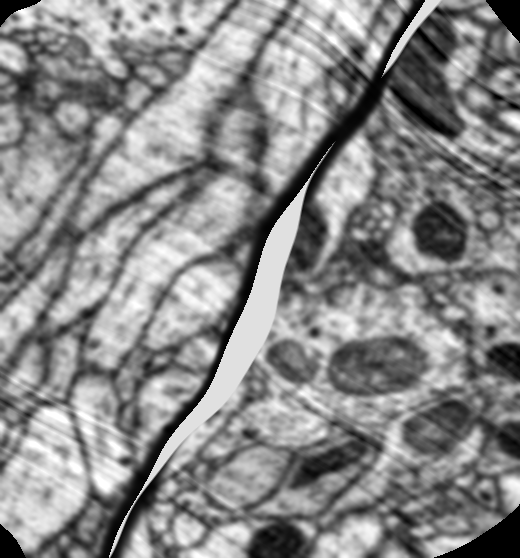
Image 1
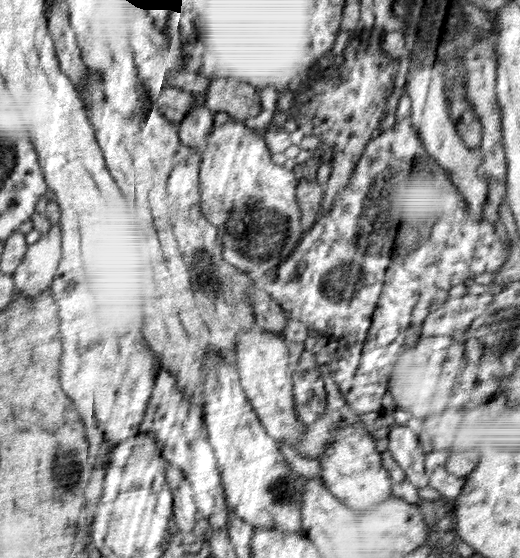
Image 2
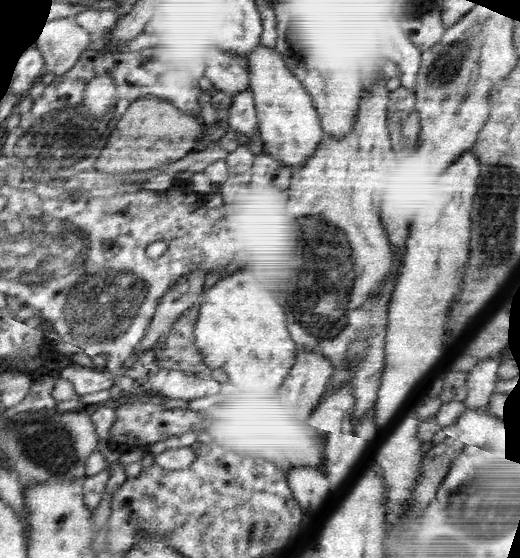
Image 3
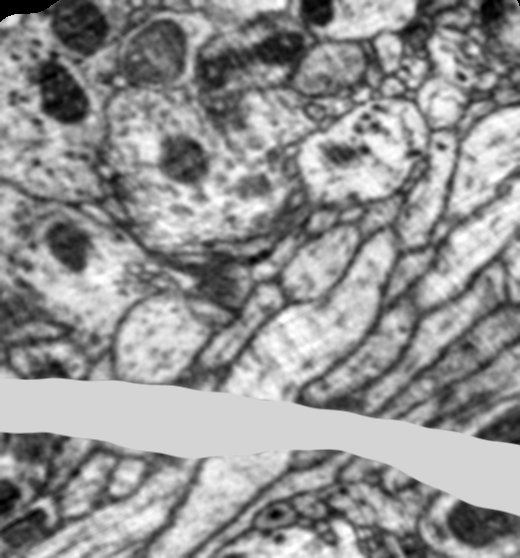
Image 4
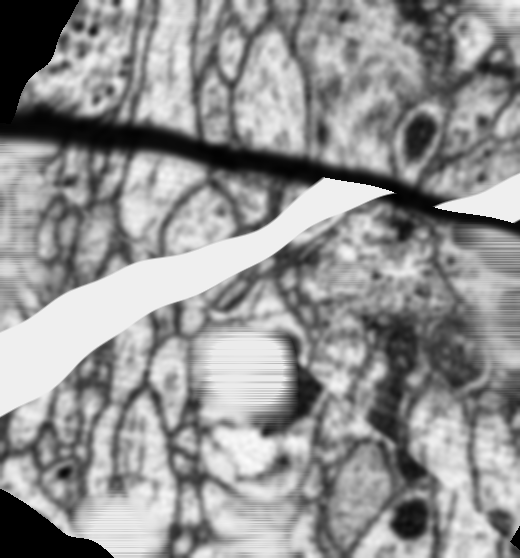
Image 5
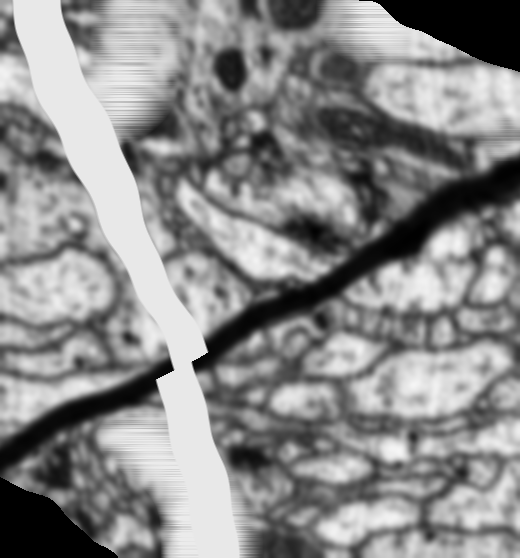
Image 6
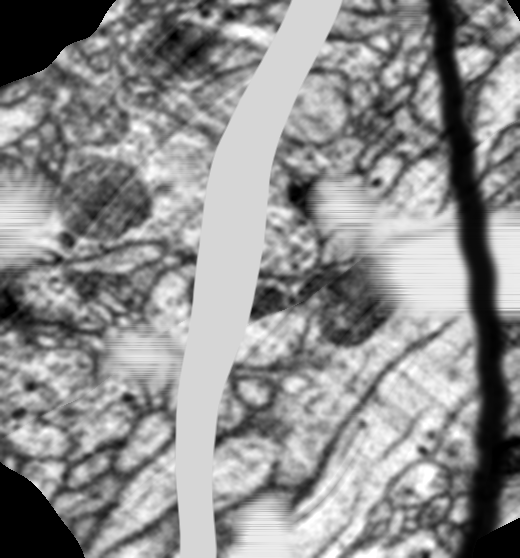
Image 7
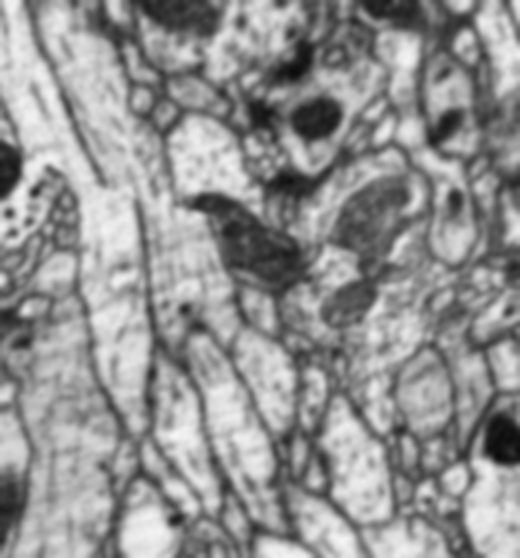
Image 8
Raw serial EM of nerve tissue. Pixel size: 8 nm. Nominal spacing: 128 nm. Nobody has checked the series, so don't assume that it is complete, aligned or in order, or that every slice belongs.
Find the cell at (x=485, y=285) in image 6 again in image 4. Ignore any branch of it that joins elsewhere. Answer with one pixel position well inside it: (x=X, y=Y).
(x=459, y=69)

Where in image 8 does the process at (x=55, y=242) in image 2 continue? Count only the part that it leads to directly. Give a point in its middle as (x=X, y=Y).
(x=59, y=275)

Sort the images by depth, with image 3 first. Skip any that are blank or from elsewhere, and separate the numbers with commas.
3, 7, 2, 8, 1, 4, 5, 6

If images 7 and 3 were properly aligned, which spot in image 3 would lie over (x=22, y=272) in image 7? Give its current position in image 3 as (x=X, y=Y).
(x=111, y=418)

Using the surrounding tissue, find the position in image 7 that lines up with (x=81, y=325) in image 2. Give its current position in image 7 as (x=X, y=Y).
(x=445, y=395)

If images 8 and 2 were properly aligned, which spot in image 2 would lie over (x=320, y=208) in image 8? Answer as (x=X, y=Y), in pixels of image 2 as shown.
(x=349, y=190)

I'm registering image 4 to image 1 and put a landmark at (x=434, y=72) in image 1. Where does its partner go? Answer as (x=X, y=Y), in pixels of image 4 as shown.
(x=3, y=471)

